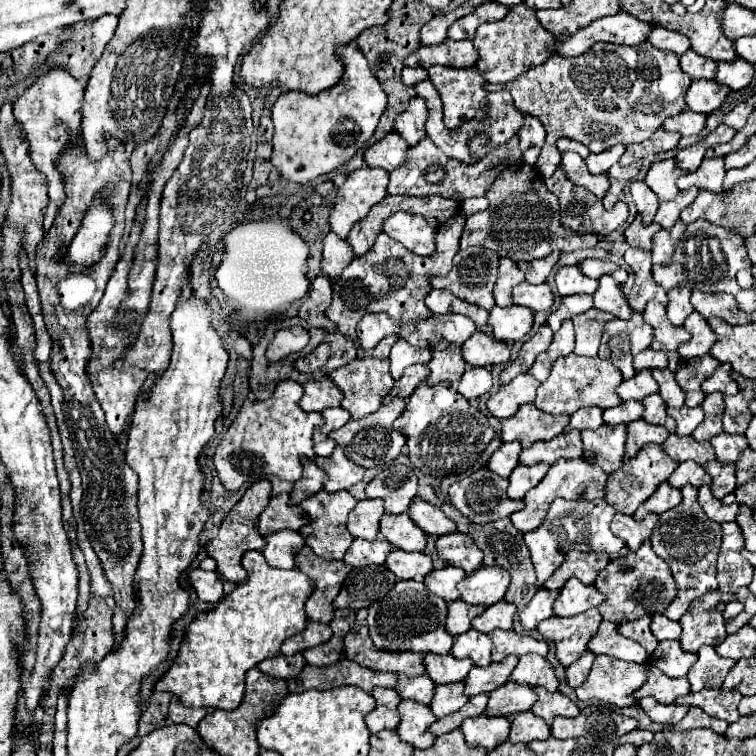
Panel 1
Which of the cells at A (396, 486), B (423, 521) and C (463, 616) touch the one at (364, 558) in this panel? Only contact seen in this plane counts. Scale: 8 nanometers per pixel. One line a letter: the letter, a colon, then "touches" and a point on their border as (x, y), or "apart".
A: apart
B: apart
C: apart

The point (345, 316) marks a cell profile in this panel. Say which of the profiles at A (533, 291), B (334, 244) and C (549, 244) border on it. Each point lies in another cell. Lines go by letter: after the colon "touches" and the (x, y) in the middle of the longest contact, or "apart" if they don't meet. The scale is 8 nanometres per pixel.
A: apart
B: touches (343, 268)
C: touches (461, 233)

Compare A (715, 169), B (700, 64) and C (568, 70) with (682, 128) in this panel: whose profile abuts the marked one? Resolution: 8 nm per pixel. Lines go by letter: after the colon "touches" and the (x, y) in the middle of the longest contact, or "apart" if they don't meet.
A: apart
B: apart
C: touches (673, 115)

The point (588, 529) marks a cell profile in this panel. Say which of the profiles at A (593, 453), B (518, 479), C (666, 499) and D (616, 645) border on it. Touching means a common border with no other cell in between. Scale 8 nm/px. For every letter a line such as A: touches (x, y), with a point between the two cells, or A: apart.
A: apart
B: apart
C: apart
D: apart

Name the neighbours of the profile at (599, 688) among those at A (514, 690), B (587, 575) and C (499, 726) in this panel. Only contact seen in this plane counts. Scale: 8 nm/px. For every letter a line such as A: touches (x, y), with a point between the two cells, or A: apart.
A: apart
B: apart
C: apart

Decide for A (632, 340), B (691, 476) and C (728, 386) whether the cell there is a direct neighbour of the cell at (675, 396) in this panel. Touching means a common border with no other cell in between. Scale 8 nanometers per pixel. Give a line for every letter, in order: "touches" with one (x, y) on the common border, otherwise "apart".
A: apart
B: apart
C: apart

